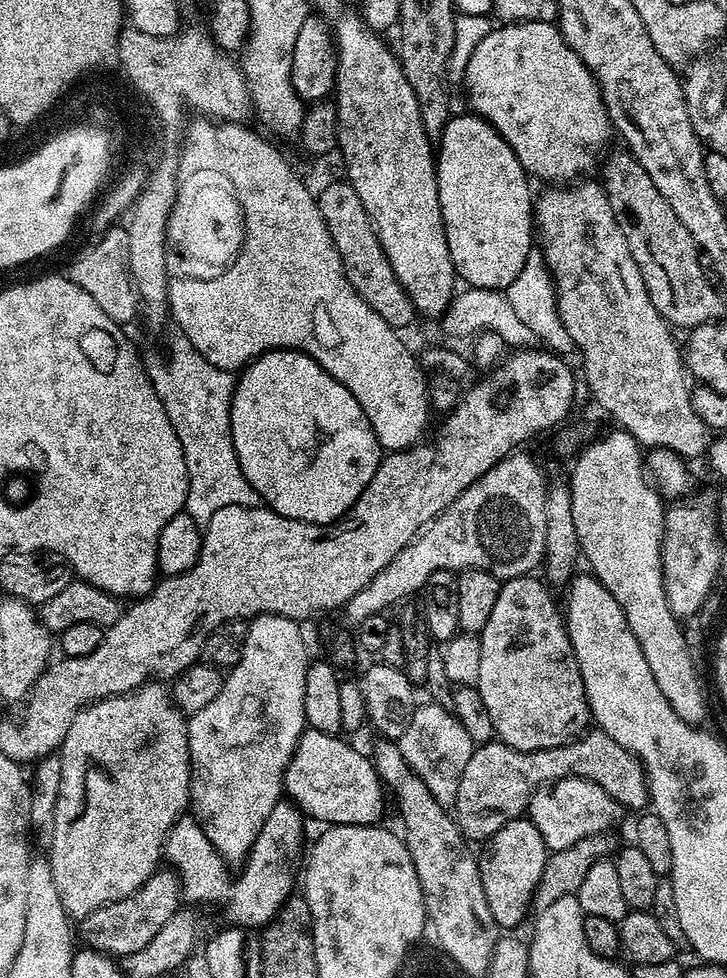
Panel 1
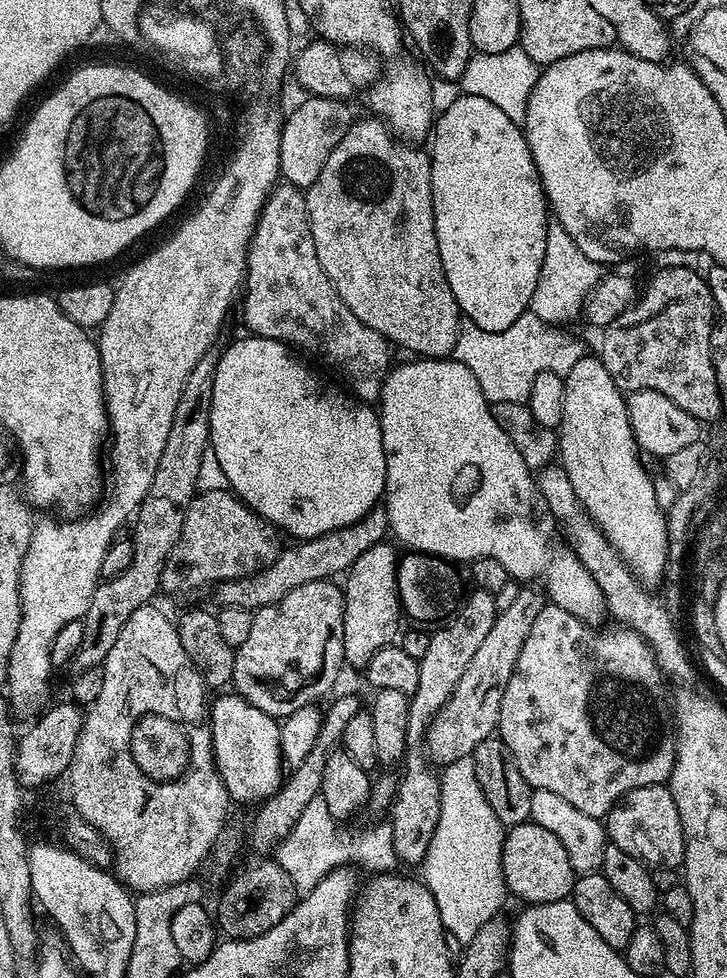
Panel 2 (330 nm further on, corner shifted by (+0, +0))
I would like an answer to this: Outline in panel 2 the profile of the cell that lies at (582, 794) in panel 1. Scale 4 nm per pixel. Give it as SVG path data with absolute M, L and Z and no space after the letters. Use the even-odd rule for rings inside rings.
M663 784L630 790L608 811L606 831L610 843L626 854L634 854L649 866L679 869L684 863L684 831L672 792Z

